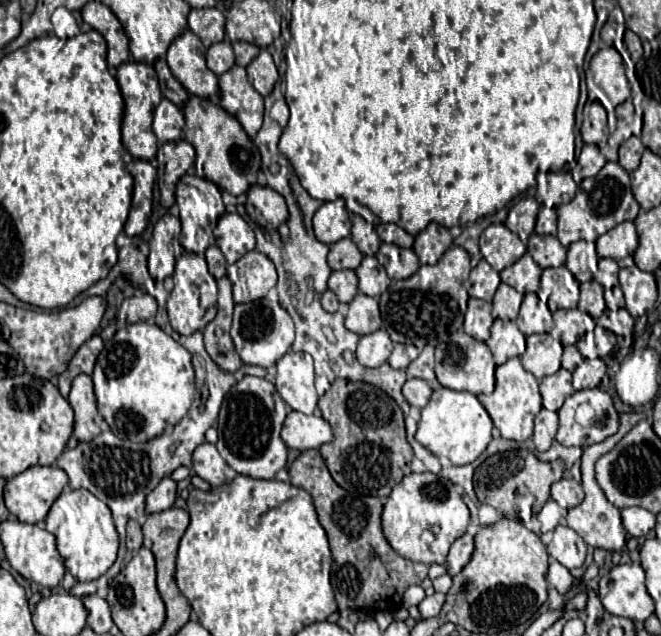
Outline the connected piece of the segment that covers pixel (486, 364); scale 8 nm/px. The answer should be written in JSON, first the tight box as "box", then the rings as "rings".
{"box":[435,331,495,395],"rings":[[[457,331],[449,337],[449,341],[439,343],[435,349],[435,375],[439,383],[447,389],[469,391],[473,395],[489,395],[495,387],[495,361],[489,347],[463,331]]]}

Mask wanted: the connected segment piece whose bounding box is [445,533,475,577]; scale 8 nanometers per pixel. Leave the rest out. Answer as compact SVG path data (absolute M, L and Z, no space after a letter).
M465 533L463 537L459 537L453 545L451 545L451 549L449 549L449 555L447 555L447 573L453 577L453 575L457 575L467 563L469 563L469 559L471 559L471 553L473 553L473 535L469 535L469 533Z

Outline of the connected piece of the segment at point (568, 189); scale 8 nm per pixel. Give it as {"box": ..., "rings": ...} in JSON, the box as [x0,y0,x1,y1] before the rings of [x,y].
{"box":[536,171,577,209],"rings":[[[568,171],[540,172],[536,180],[536,199],[541,207],[555,209],[569,203],[577,193],[577,185]]]}

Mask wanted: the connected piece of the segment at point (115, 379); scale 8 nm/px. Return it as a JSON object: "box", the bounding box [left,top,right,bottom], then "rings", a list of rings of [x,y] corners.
{"box":[95,321,195,441],"rings":[[[147,321],[121,327],[113,339],[105,341],[97,357],[95,397],[101,417],[111,431],[129,441],[149,441],[181,421],[195,395],[195,373],[191,355],[171,335]]]}

